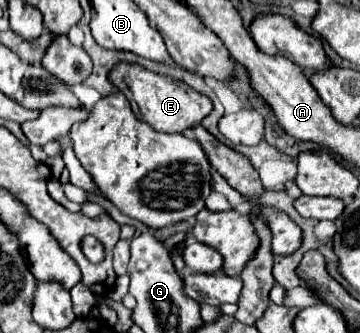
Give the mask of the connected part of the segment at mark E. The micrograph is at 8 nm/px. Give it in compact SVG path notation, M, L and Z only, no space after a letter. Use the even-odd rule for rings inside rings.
M117 62L109 72L109 80L115 84L115 88L119 92L125 94L135 116L159 132L185 132L193 124L199 124L213 108L213 104L211 104L211 100L207 100L207 96L195 92L185 82L149 72L137 64Z

